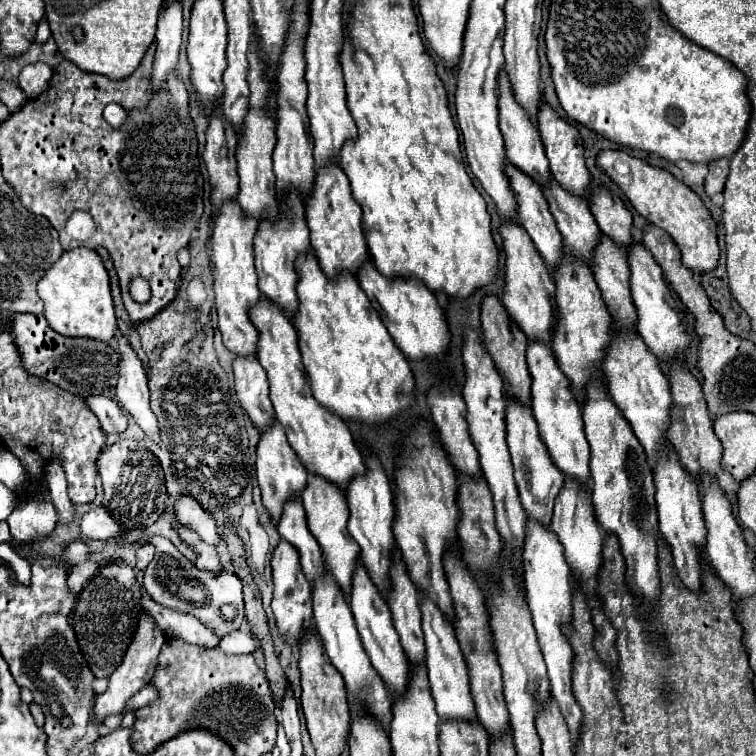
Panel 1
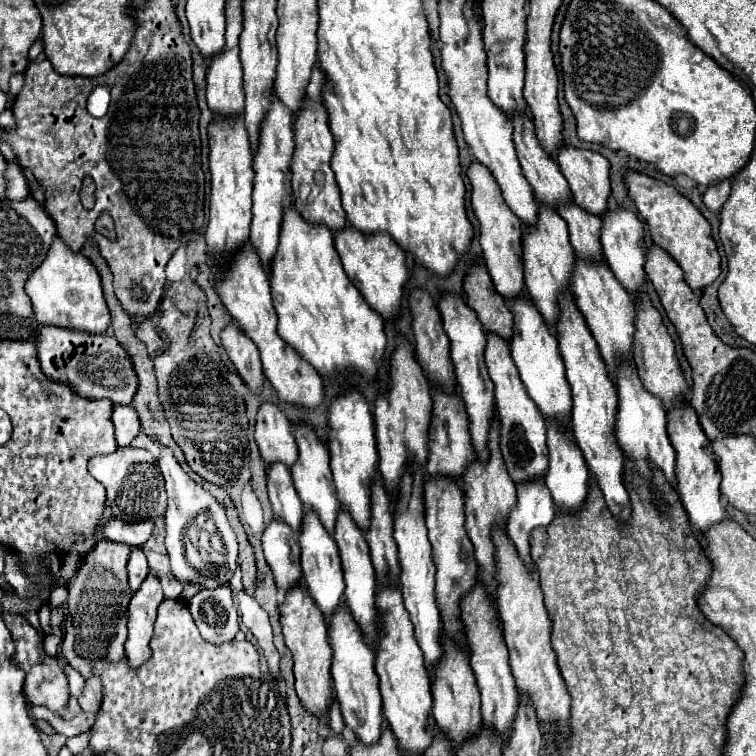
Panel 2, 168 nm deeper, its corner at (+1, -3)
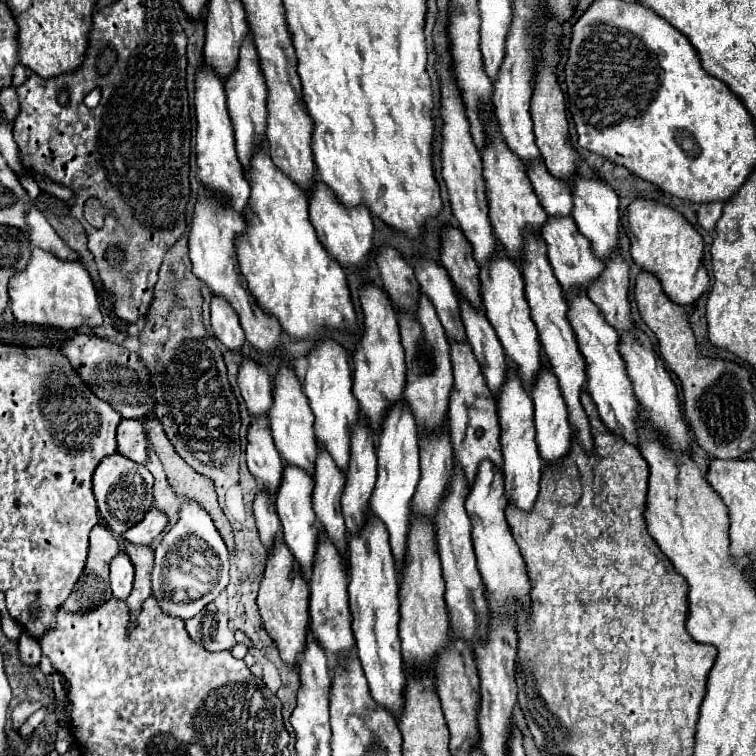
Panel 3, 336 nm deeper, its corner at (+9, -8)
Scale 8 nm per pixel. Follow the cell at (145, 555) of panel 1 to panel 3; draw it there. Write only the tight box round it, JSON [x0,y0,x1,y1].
[111,552,133,600]

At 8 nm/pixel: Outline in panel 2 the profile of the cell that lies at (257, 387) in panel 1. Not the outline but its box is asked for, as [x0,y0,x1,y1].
[223,323,263,393]

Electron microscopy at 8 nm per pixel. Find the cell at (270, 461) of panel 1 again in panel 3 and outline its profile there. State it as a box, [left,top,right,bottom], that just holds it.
[237,358,271,416]

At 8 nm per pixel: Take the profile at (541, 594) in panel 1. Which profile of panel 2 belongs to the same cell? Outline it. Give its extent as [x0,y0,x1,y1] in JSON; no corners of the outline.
[507,481,555,569]

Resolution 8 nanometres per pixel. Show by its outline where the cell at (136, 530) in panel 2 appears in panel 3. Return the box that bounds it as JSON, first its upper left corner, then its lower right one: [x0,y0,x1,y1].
[123,506,169,544]

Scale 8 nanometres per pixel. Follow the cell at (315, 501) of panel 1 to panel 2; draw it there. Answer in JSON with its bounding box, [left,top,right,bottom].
[291,425,341,535]

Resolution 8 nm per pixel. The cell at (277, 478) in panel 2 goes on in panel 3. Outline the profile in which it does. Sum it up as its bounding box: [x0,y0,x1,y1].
[247,418,283,494]

